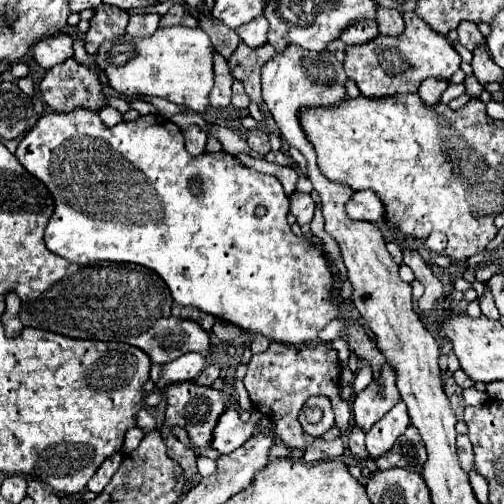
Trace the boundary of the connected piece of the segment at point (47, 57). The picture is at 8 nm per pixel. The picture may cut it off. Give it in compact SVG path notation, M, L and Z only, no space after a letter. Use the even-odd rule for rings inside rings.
M58 33L56 37L48 37L46 41L34 45L34 59L46 69L64 63L66 59L72 57L72 53L74 53L74 39L66 33Z

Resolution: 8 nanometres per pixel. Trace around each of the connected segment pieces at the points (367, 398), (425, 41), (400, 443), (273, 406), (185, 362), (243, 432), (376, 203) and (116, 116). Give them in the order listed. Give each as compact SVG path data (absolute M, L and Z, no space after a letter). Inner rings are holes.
M384 363L380 369L380 377L374 379L364 391L356 393L352 409L354 421L362 431L370 431L370 427L382 419L382 415L396 405L400 399L396 389L396 371L390 363Z
M404 13L404 37L378 35L374 41L360 47L346 47L344 69L346 75L356 81L360 93L368 99L382 99L402 93L416 93L418 85L428 79L448 81L460 69L460 55L454 45L430 25L426 25L416 13Z
M408 425L406 433L400 435L400 439L396 439L394 447L376 459L376 465L380 469L390 469L390 467L406 467L408 469L408 467L412 467L420 473L424 461L426 461L426 449L420 439L420 433L414 425Z
M270 343L270 347L264 353L252 355L248 373L244 377L244 385L250 393L250 401L254 409L264 413L272 423L278 439L290 447L290 449L302 449L302 459L306 463L322 461L322 459L334 459L344 453L344 433L350 427L350 403L340 397L340 361L336 355L336 349L332 349L328 343L316 343L316 345L304 345L304 347L288 347L280 343ZM312 395L324 395L330 399L334 415L336 415L336 427L342 431L336 439L324 439L316 437L312 443L306 443L306 433L298 421L298 415Z
M184 353L180 355L176 361L170 361L168 365L164 365L162 371L162 379L158 381L160 387L168 385L168 383L176 383L176 381L192 381L198 377L198 373L206 367L206 357L200 353Z
M228 409L222 413L218 425L216 425L216 433L214 433L214 441L212 447L218 449L222 455L236 451L238 447L242 447L252 435L254 435L254 421L242 421L240 413L234 409Z
M372 189L356 191L346 205L346 213L352 219L382 223L384 221L384 203L382 203L380 195L376 195Z
M102 107L100 111L98 111L98 115L100 115L100 119L106 123L106 125L116 125L116 123L120 123L122 121L122 115L116 111L116 109L112 109L112 107Z

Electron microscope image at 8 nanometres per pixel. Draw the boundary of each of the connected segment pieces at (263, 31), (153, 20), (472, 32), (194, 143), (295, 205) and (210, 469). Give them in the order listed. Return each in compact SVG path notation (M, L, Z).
M256 17L256 21L250 21L248 25L242 25L238 29L238 35L248 47L254 47L254 49L262 47L268 41L266 39L266 35L268 35L268 21L266 21L266 17Z
M156 13L132 15L128 21L128 27L126 27L126 33L136 35L136 37L150 37L158 29L158 21L160 21L160 15L156 15Z
M462 21L462 25L458 25L458 41L468 49L468 51L474 51L478 45L482 45L484 41L484 35L480 33L478 25L472 23L472 21Z
M188 127L188 129L184 129L182 133L184 133L184 139L186 139L186 149L188 149L192 155L204 153L206 133L204 133L200 127Z
M294 191L290 195L290 201L292 201L290 213L296 217L300 229L304 233L310 233L310 221L312 221L312 215L314 215L314 201L312 201L310 193L298 193L298 191Z
M200 457L200 461L198 461L198 473L200 473L202 477L214 475L214 473L216 473L216 461L212 461L212 459L208 459L208 457Z

